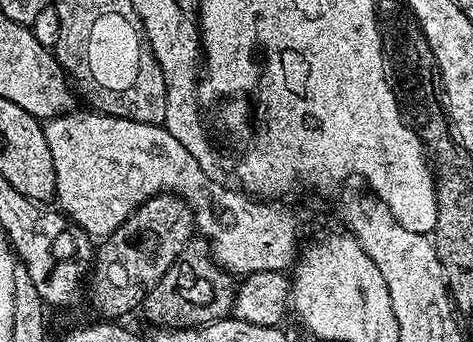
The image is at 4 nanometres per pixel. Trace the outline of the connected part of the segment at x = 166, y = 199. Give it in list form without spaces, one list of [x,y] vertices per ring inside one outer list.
[[[159,194],[157,198],[152,198],[138,207],[124,221],[123,226],[95,247],[94,265],[86,282],[86,298],[88,294],[93,308],[100,313],[99,317],[104,320],[124,320],[120,318],[126,317],[131,310],[139,311],[154,284],[158,284],[158,280],[166,276],[166,272],[180,259],[181,254],[189,249],[191,242],[188,241],[191,240],[192,234],[194,238],[195,230],[196,221],[192,219],[191,208],[174,194]]]

